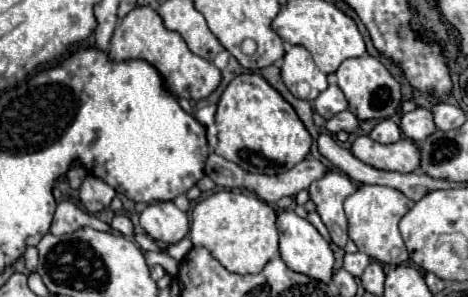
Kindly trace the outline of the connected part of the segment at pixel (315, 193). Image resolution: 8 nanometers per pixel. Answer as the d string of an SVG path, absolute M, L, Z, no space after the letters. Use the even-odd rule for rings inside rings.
M331 171L319 181L313 181L309 195L317 205L317 213L329 229L331 241L337 247L345 247L349 241L349 223L343 211L345 197L357 191L357 183L341 171Z

